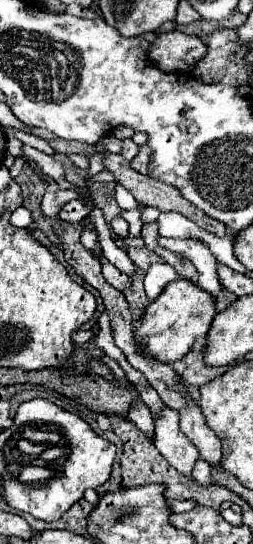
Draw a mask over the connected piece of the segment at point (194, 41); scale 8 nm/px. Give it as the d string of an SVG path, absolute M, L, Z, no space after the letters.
M182 31L160 33L150 45L150 61L166 73L188 73L192 65L202 61L208 53L206 43L200 37L186 35Z

